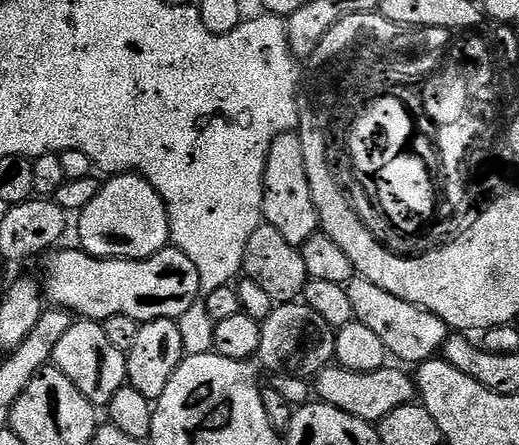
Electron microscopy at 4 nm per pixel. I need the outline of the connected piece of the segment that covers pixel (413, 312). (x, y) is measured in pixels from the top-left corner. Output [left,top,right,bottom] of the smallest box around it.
[346,275,450,366]

